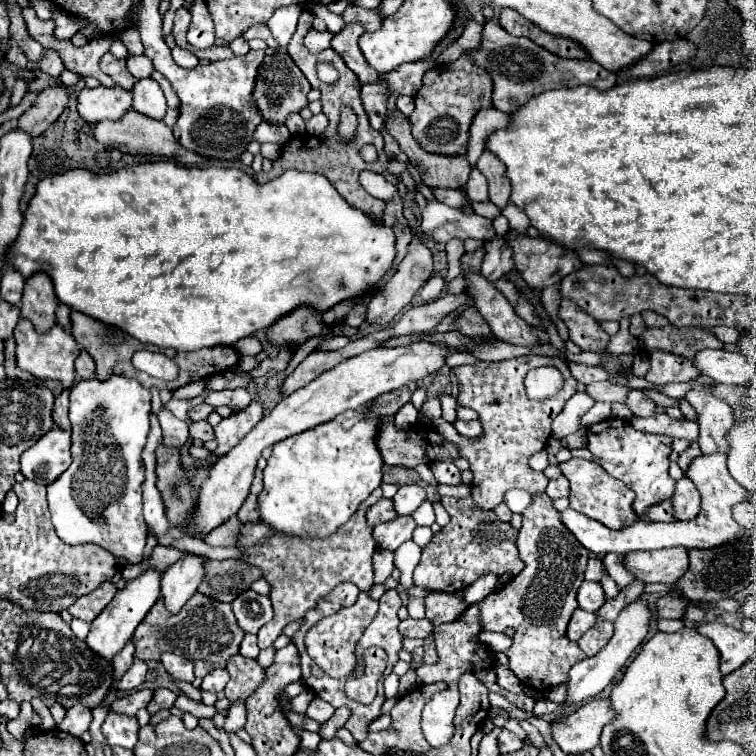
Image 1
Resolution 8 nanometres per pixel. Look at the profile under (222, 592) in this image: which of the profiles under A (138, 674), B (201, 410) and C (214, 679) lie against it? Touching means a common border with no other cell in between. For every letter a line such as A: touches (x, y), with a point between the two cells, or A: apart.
A: apart
B: apart
C: apart

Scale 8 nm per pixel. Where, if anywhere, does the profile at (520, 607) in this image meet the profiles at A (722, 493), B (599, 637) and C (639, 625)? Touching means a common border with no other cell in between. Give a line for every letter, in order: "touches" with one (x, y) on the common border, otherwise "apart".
A: touches (571, 533)
B: touches (581, 649)
C: touches (572, 666)

